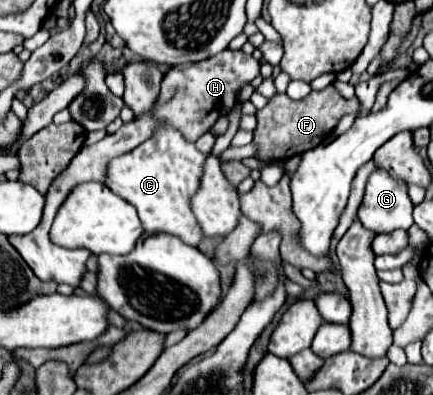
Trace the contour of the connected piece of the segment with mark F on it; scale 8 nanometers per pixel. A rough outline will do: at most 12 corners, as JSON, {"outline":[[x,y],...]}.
{"outline":[[327,86],[275,94],[257,110],[257,156],[285,160],[325,142],[359,110]]}

